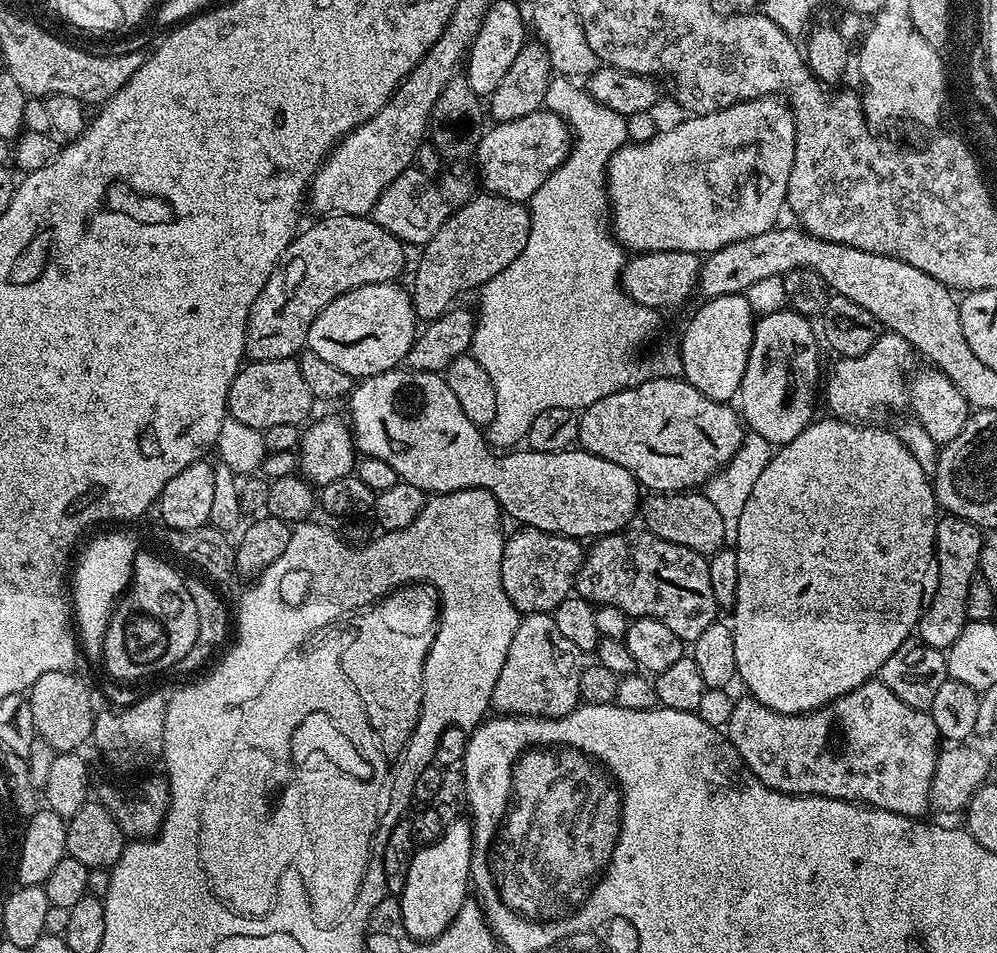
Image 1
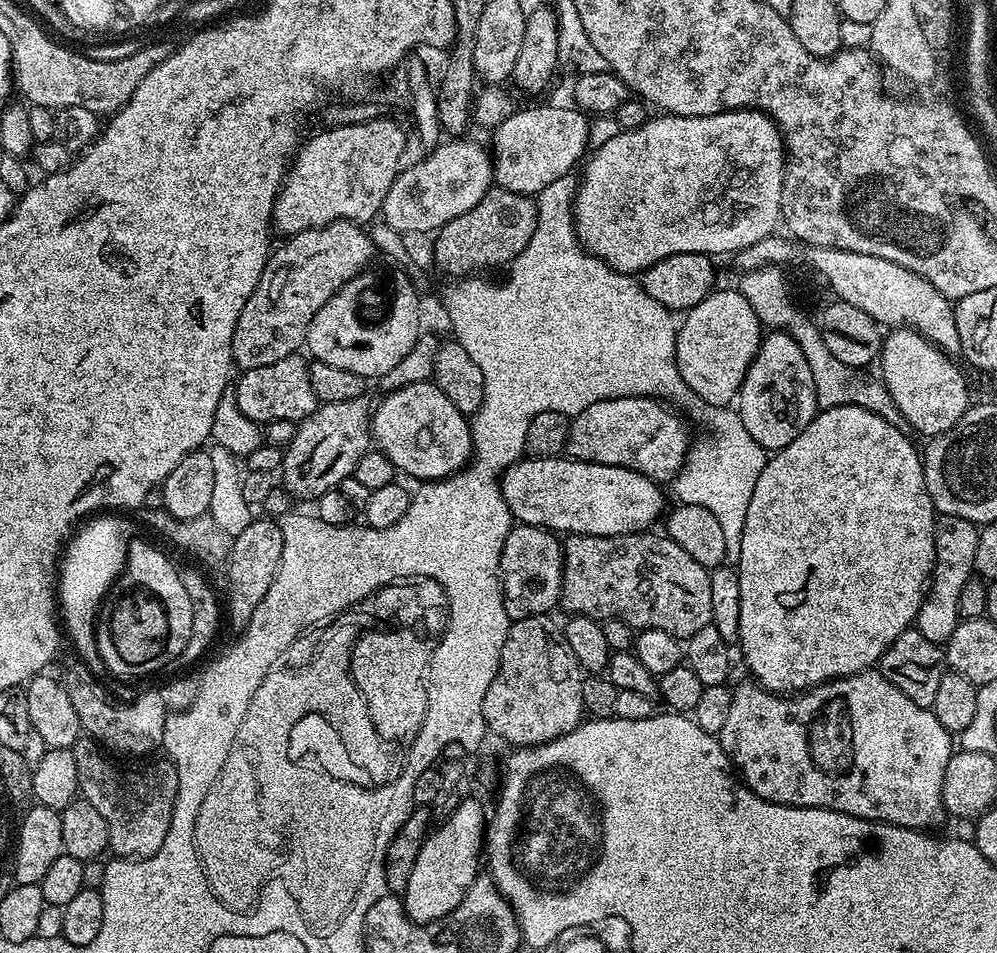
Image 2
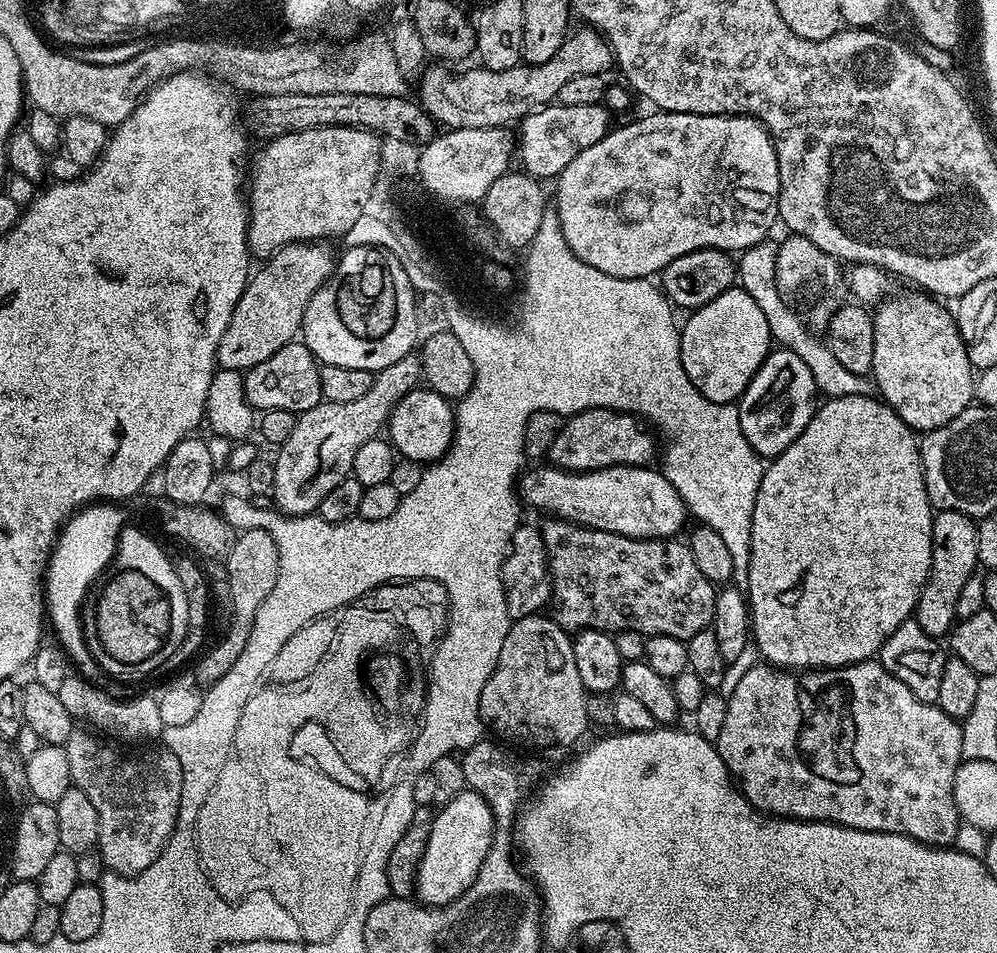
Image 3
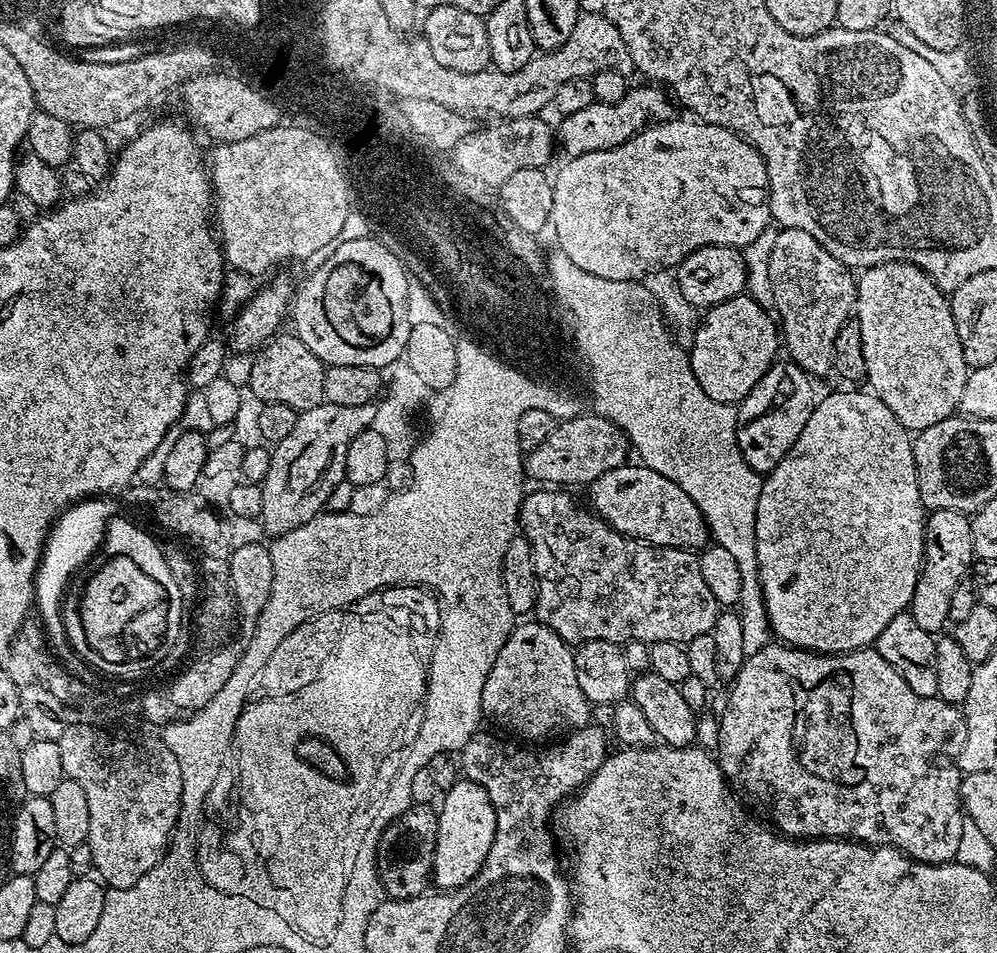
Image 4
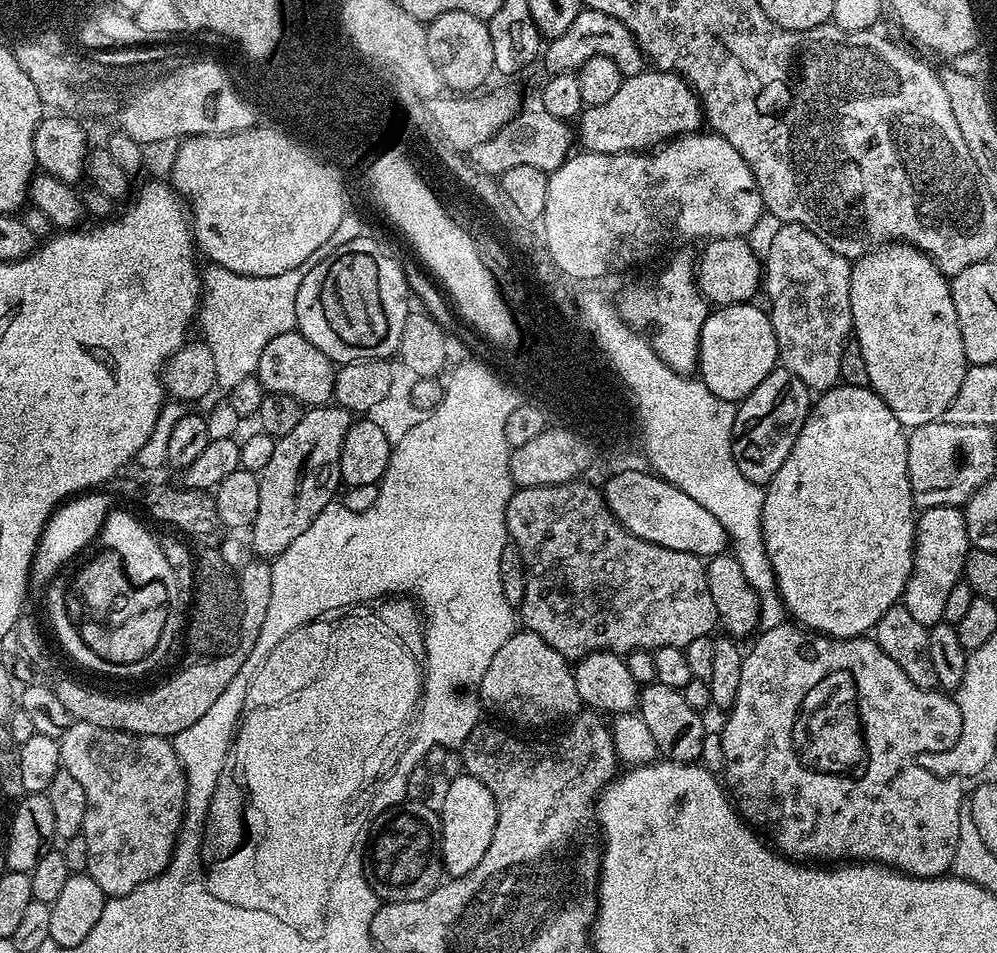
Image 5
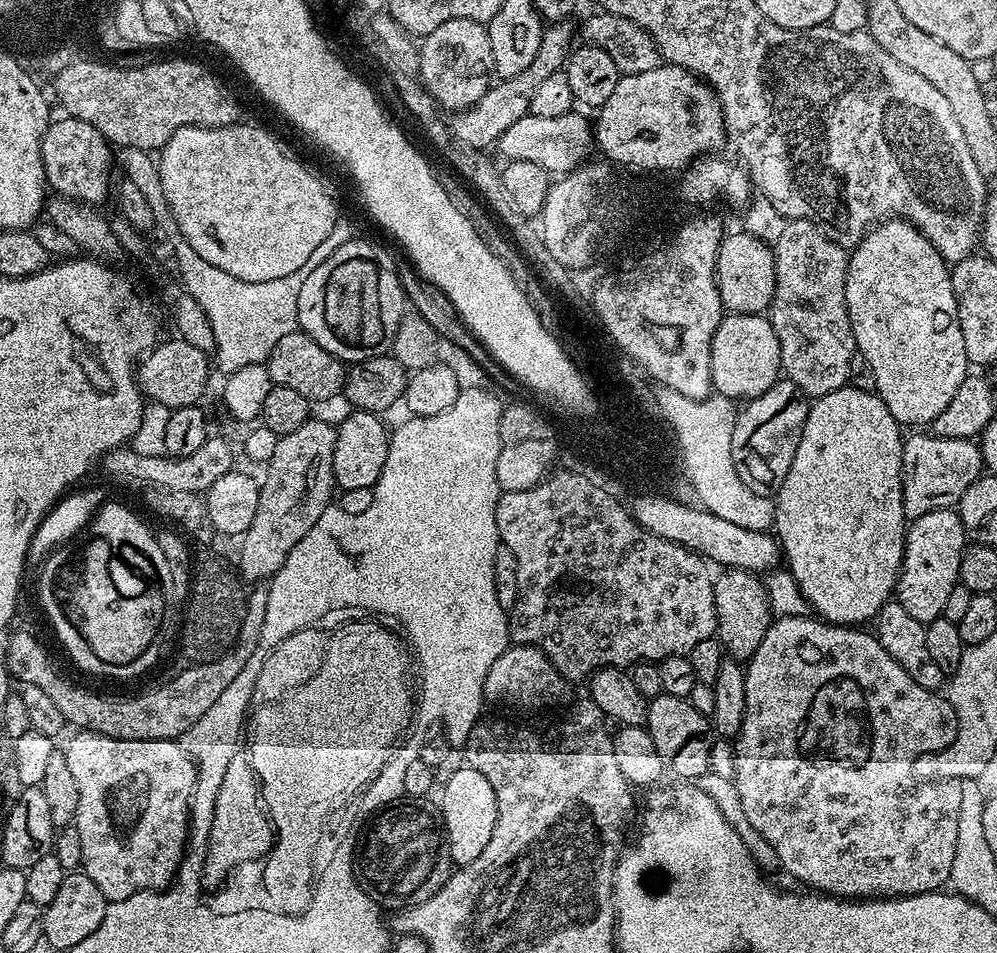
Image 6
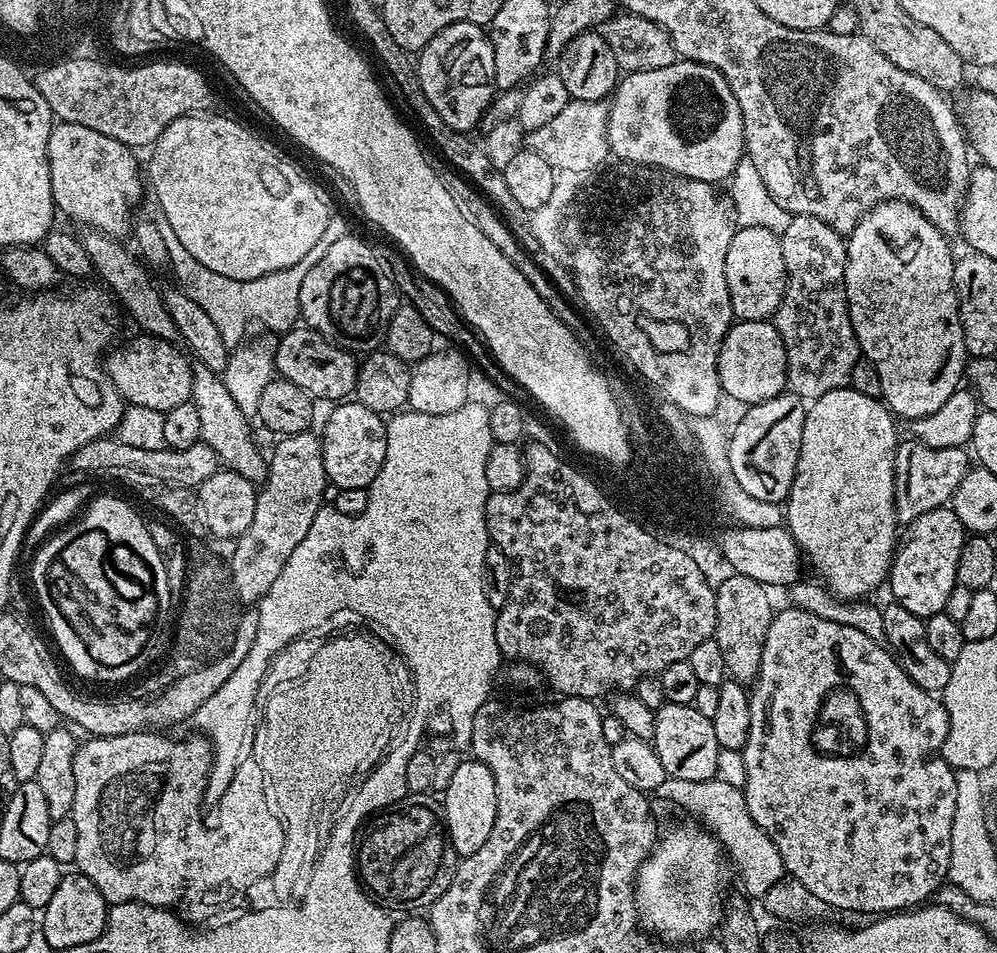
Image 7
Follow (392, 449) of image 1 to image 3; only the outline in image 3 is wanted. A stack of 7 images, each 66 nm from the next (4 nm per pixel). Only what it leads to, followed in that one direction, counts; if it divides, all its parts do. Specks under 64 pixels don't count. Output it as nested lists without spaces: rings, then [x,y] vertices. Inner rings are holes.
[[[417,386],[407,392],[392,409],[386,425],[386,436],[392,447],[403,459],[405,456],[419,466],[427,466],[445,456],[455,431],[453,405],[427,386]],[[626,465],[617,468],[599,468],[593,472],[563,472],[561,468],[545,466],[533,472],[525,471],[518,480],[518,495],[525,505],[537,508],[540,512],[548,512],[549,517],[570,520],[583,528],[597,528],[614,534],[630,536],[633,540],[658,540],[672,538],[684,528],[684,519],[690,513],[682,502],[678,490],[664,477],[663,471],[652,466],[628,468]]]

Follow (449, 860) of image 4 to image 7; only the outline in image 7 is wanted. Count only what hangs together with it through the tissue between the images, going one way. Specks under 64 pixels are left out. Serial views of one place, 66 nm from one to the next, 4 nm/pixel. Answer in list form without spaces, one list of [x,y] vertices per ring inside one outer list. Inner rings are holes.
[[[464,758],[450,779],[450,784],[442,793],[444,810],[444,827],[454,846],[457,857],[463,858],[474,854],[490,838],[490,830],[494,830],[496,817],[496,791],[494,790],[494,774],[490,774],[482,761],[475,758]]]

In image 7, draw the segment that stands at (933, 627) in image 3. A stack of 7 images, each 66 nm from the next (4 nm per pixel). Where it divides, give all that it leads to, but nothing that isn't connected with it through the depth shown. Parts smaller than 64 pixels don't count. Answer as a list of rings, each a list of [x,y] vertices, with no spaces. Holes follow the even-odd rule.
[[[951,506],[935,508],[930,514],[914,518],[903,529],[892,558],[892,570],[886,581],[886,588],[892,591],[891,599],[906,606],[910,614],[925,618],[943,612],[946,598],[950,598],[950,590],[957,584],[958,554],[962,554],[965,539],[962,522],[958,522],[958,514]]]

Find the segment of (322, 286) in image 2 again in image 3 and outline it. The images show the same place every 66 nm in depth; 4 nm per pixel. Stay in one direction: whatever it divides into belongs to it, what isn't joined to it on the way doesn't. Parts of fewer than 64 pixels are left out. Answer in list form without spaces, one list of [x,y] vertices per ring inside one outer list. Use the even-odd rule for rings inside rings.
[[[305,242],[302,244],[288,244],[267,257],[272,268],[264,268],[255,273],[244,288],[244,300],[260,300],[260,308],[252,308],[248,316],[256,320],[256,325],[233,322],[226,330],[216,351],[216,359],[220,368],[229,368],[238,373],[253,368],[258,362],[266,362],[270,354],[282,350],[282,346],[293,343],[301,335],[304,327],[304,315],[310,298],[323,284],[328,283],[336,270],[337,257],[333,254],[331,243]],[[292,268],[292,272],[290,269]],[[296,279],[296,284],[291,280]]]

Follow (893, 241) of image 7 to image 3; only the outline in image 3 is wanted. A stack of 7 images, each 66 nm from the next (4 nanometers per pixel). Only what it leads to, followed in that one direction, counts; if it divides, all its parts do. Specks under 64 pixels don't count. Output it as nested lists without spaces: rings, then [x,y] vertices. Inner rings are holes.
[[[911,291],[881,299],[871,313],[873,364],[870,376],[879,399],[889,404],[909,428],[923,434],[946,426],[946,422],[958,418],[958,414],[970,407],[974,400],[974,369],[956,328],[953,313],[949,309],[947,312],[943,303],[923,291]]]

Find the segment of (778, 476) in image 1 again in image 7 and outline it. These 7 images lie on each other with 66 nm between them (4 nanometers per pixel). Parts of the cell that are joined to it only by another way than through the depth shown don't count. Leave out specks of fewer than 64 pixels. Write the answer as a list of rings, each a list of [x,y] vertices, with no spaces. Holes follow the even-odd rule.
[[[852,387],[830,390],[830,394],[822,394],[822,398],[811,401],[807,405],[804,414],[804,425],[802,426],[802,446],[798,454],[798,466],[794,474],[794,482],[790,486],[790,494],[784,509],[784,524],[789,534],[794,538],[794,542],[800,547],[801,553],[812,563],[812,568],[817,572],[825,588],[833,592],[840,600],[849,602],[860,602],[868,596],[876,587],[883,585],[887,581],[888,574],[892,570],[892,558],[898,543],[898,517],[896,514],[896,446],[898,435],[896,436],[896,424],[888,405],[874,397],[867,397],[858,393]]]

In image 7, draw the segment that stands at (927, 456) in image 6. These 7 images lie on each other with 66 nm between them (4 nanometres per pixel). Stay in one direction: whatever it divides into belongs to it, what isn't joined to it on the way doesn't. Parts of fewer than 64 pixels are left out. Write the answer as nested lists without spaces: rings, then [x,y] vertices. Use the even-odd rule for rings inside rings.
[[[911,438],[901,439],[896,446],[896,514],[901,525],[914,522],[930,510],[945,507],[951,501],[958,482],[966,478],[970,456],[964,448],[931,448]]]

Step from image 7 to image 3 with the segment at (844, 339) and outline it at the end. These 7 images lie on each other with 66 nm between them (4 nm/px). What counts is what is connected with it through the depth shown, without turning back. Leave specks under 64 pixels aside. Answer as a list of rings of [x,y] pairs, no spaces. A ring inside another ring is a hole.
[[[795,234],[785,237],[785,240],[779,241],[776,258],[778,294],[790,305],[802,310],[807,323],[813,329],[827,329],[833,314],[842,304],[840,295],[845,295],[846,292],[841,265],[830,254],[818,250],[818,246],[810,242],[810,238],[802,238]]]

